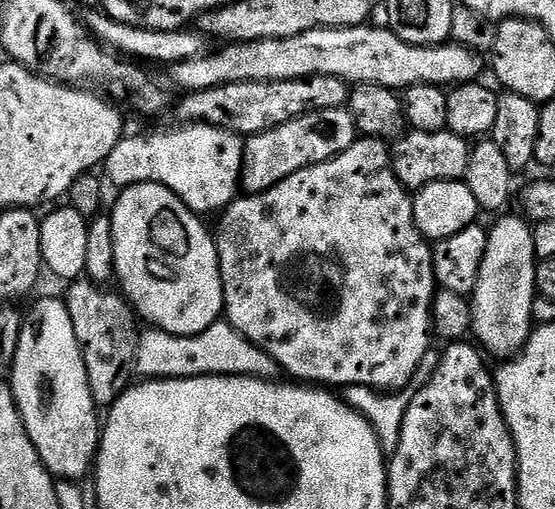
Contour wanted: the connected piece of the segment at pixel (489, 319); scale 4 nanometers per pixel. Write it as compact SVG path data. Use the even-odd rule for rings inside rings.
M505 214L488 231L486 257L482 257L482 269L478 273L478 285L473 289L472 330L475 342L489 356L497 355L500 361L507 361L523 351L528 336L534 330L531 306L536 294L536 264L532 240L532 227L519 214Z

